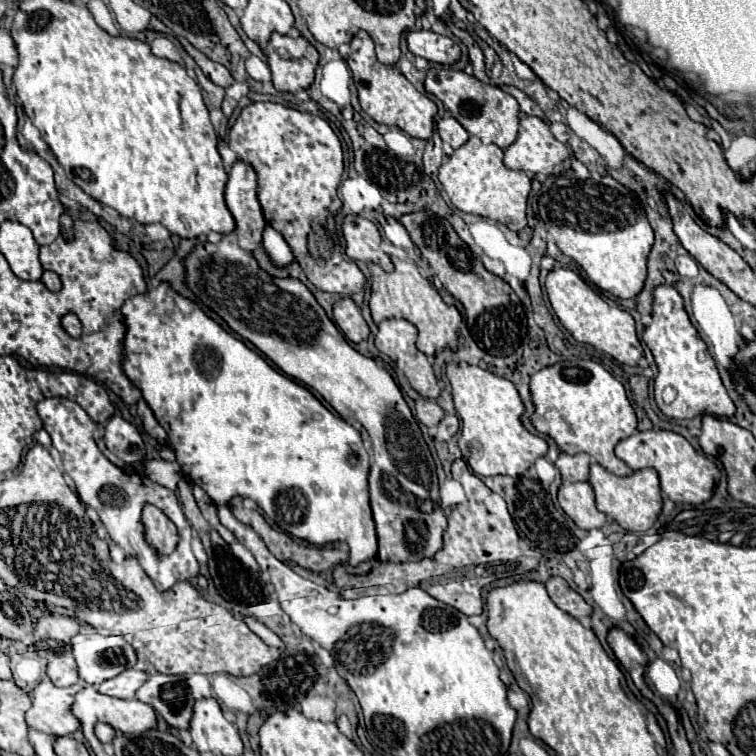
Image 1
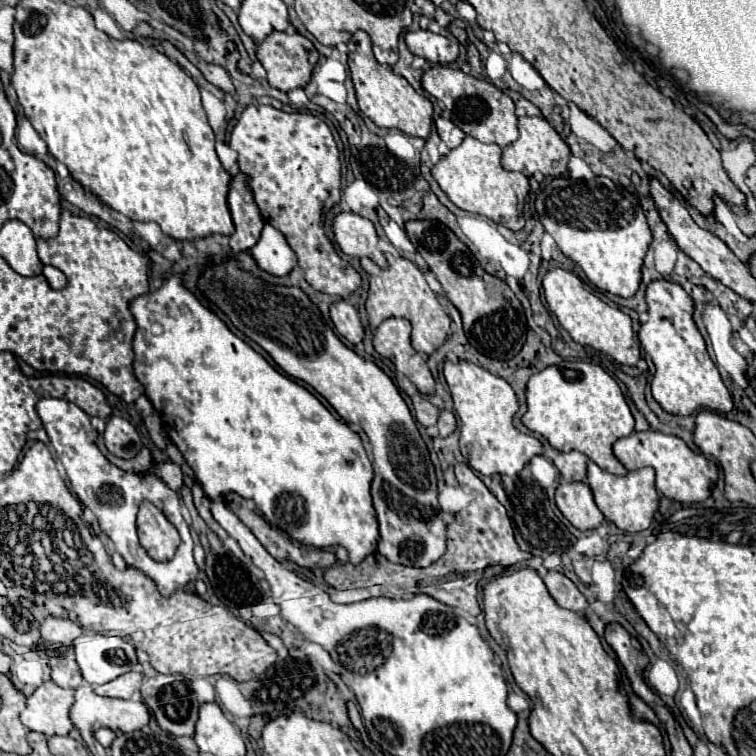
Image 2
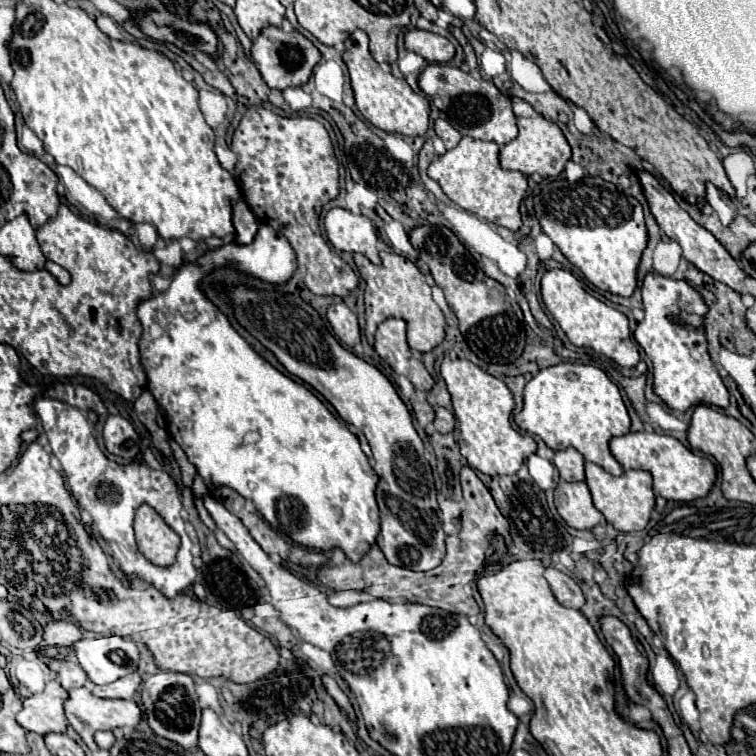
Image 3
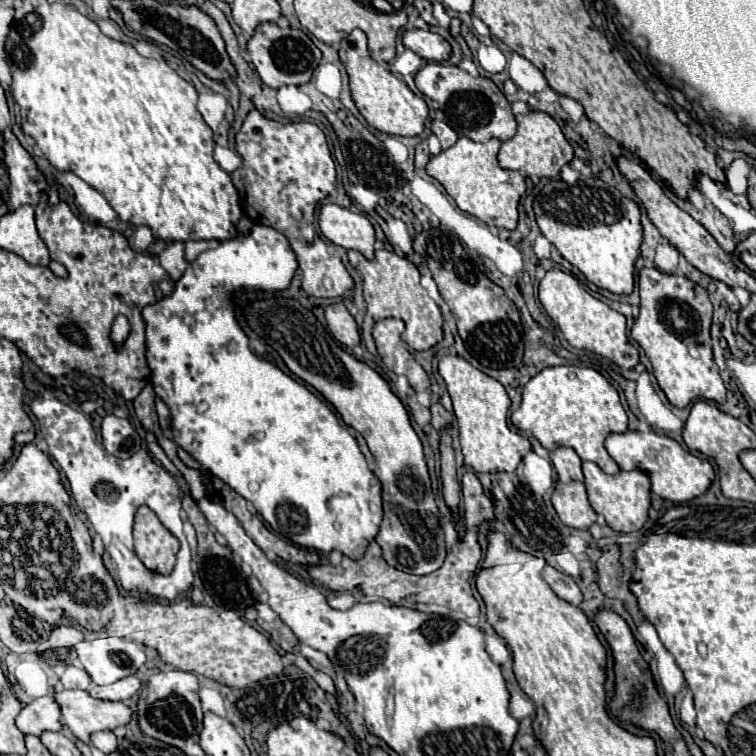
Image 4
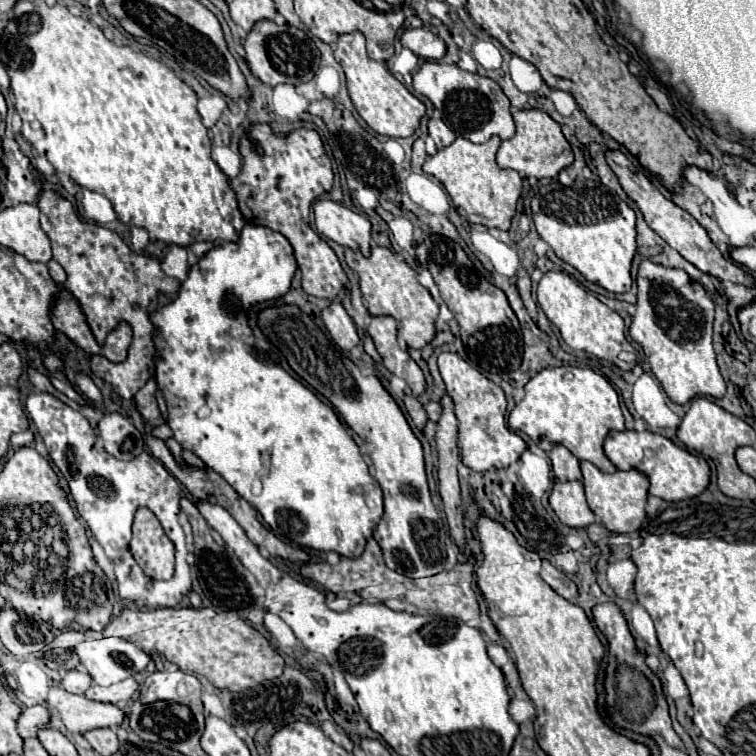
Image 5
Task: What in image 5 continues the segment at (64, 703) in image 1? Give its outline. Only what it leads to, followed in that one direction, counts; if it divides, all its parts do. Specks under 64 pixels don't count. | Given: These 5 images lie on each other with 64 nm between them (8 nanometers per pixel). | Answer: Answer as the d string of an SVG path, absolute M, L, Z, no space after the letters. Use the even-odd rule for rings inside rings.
M48 706L26 708L18 718L18 734L22 738L34 738L38 728L46 728L52 710Z

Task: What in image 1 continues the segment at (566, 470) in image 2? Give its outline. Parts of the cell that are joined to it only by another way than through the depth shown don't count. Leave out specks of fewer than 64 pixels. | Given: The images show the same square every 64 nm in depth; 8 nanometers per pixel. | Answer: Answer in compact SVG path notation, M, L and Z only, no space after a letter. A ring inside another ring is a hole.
M584 452L580 454L560 454L558 460L554 462L562 474L564 482L578 482L578 480L588 480L588 466L592 458Z

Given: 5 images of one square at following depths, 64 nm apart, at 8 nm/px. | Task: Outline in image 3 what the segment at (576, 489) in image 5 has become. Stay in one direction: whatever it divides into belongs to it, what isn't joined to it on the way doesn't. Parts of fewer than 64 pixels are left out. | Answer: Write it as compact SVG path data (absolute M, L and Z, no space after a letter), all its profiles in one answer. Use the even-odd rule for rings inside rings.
M558 482L554 492L554 506L564 522L576 530L594 528L602 514L594 508L586 482Z

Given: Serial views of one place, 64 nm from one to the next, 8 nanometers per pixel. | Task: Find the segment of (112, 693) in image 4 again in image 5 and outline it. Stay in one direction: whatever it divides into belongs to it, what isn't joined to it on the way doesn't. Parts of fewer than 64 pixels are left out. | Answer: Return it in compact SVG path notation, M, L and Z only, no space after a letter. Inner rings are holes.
M134 678L122 680L114 686L102 686L102 690L98 690L98 686L92 686L86 690L86 694L94 694L94 700L98 702L98 698L102 698L102 702L110 702L110 704L124 704L126 700L132 698L132 694L138 690L138 684Z

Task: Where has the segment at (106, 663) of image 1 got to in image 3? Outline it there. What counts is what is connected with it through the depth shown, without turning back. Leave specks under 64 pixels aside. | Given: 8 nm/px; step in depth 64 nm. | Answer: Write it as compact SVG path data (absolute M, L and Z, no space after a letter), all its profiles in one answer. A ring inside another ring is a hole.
M120 636L82 638L74 644L74 650L80 666L94 684L110 684L136 672L140 664L138 646Z

